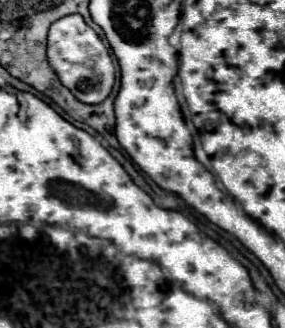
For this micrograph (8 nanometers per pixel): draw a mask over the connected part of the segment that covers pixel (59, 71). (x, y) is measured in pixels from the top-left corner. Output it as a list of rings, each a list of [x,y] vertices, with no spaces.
[[[66,15],[50,25],[48,31],[48,61],[58,77],[62,77],[62,85],[68,87],[74,97],[82,103],[102,103],[114,85],[114,63],[112,57],[98,37],[98,33],[80,17]]]

